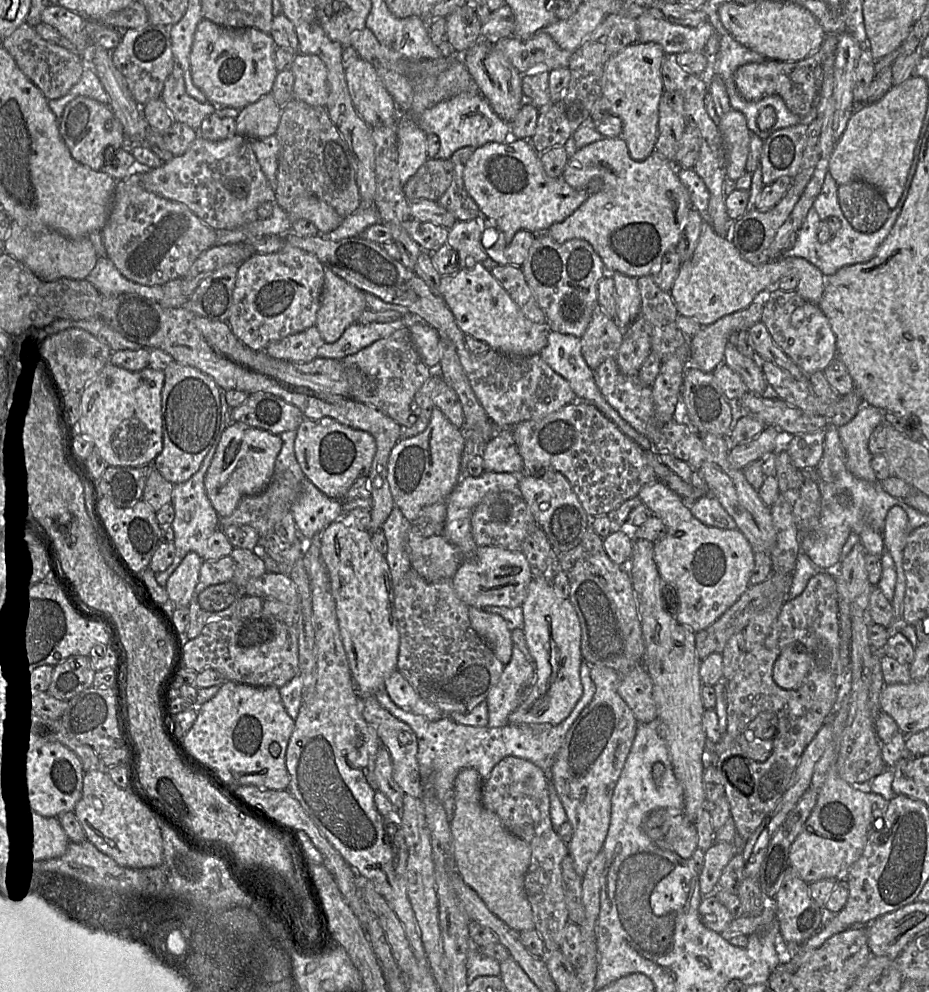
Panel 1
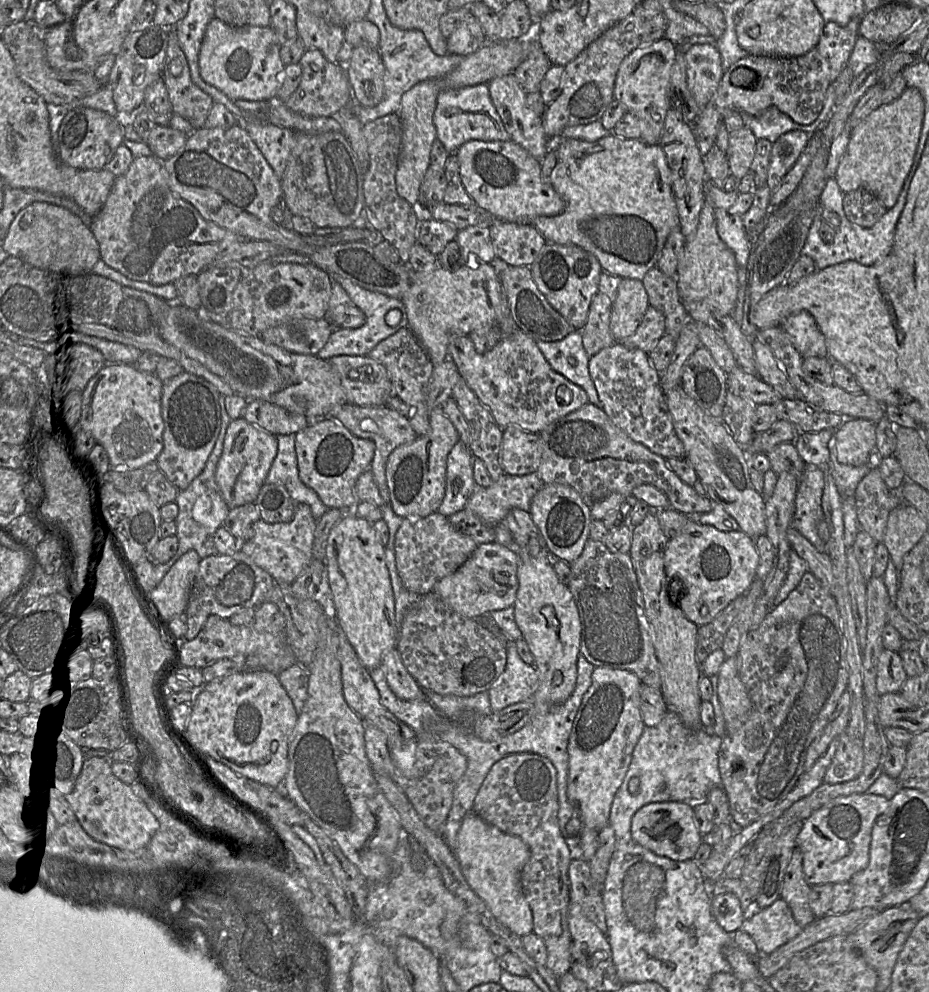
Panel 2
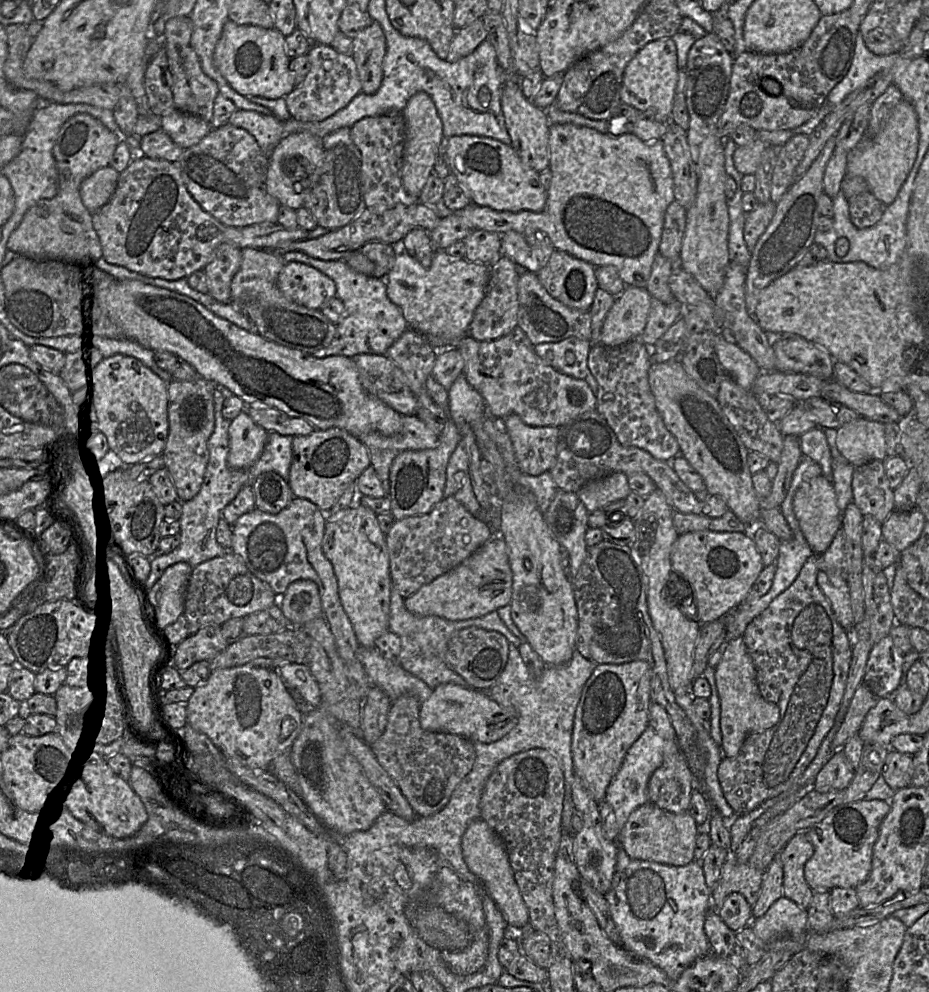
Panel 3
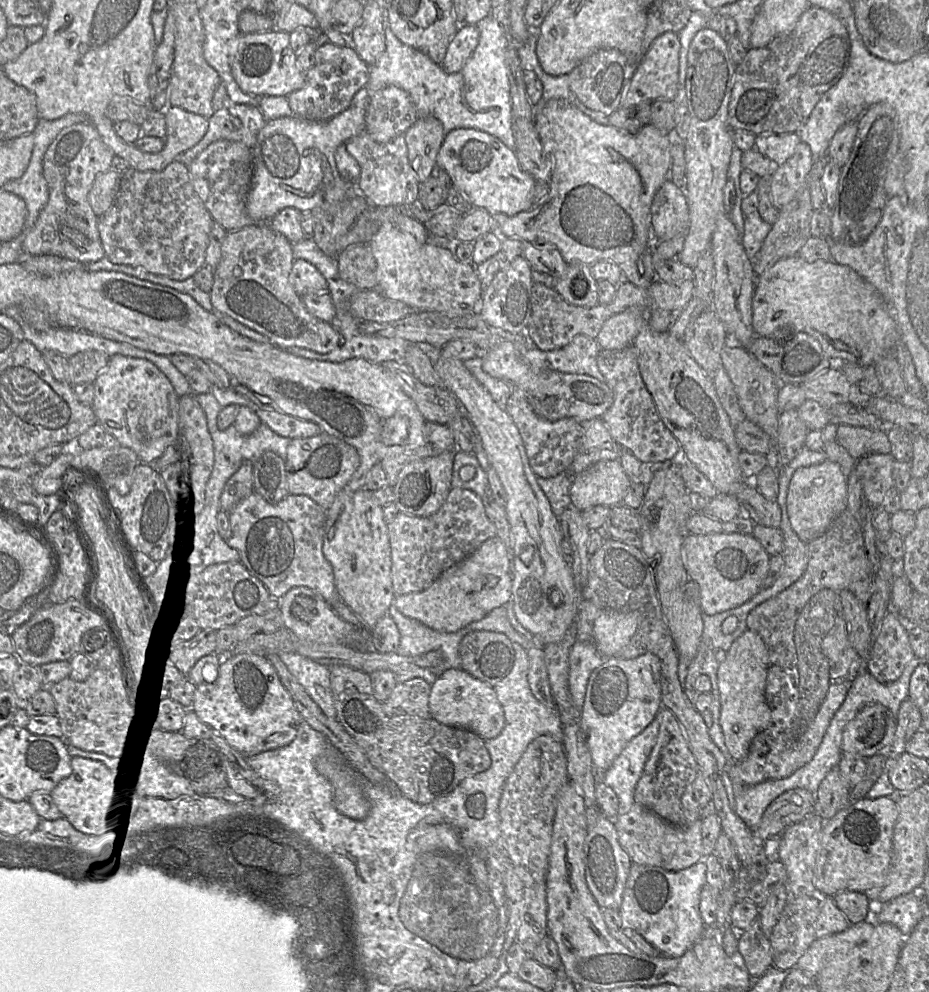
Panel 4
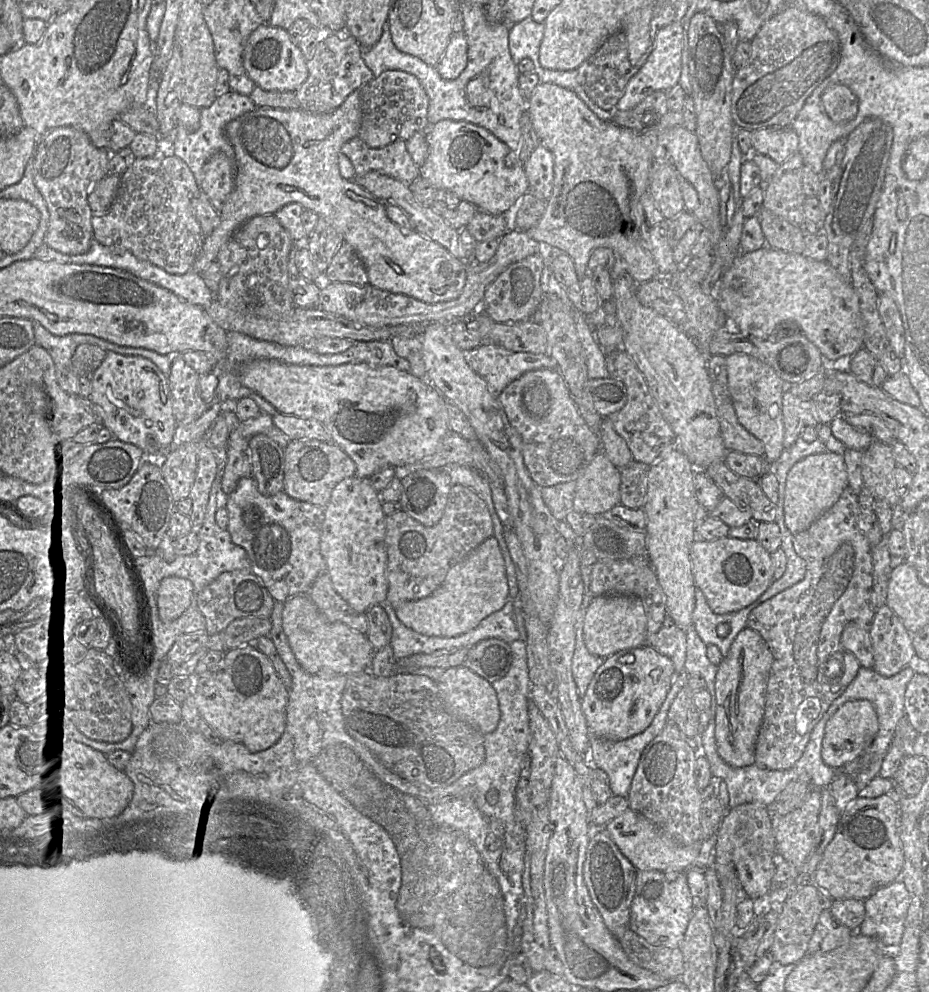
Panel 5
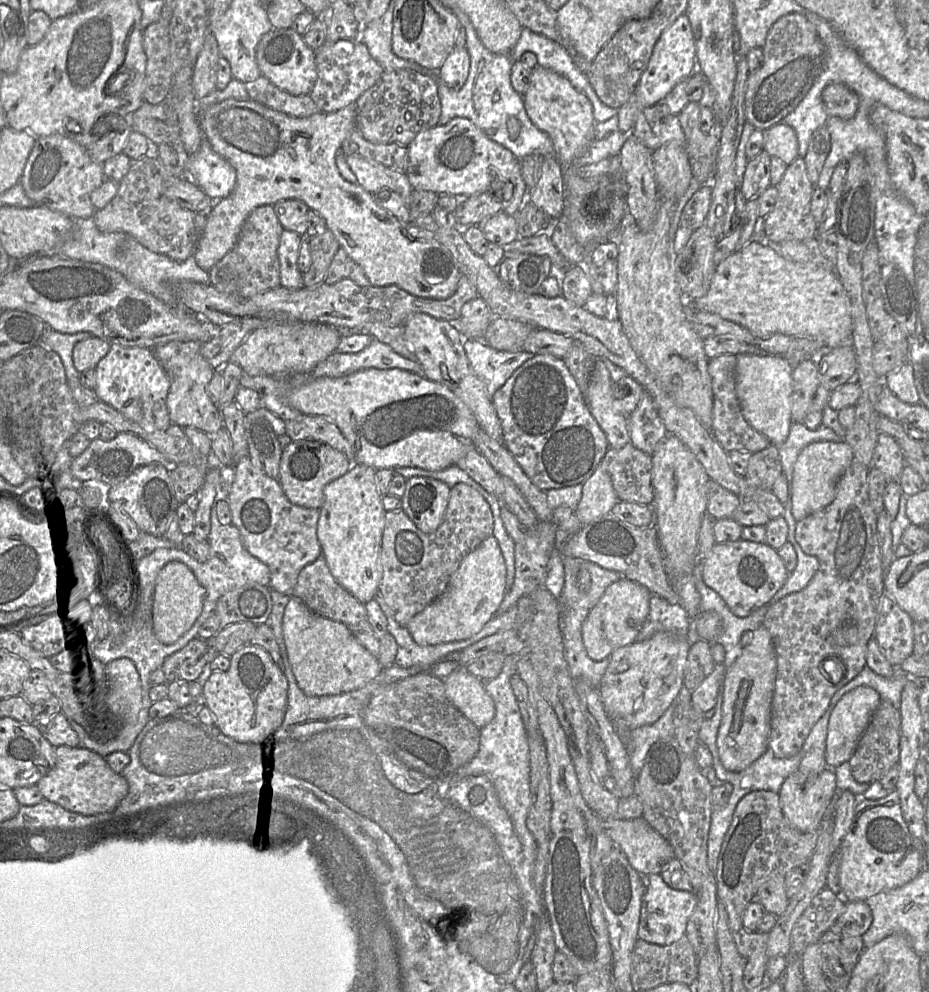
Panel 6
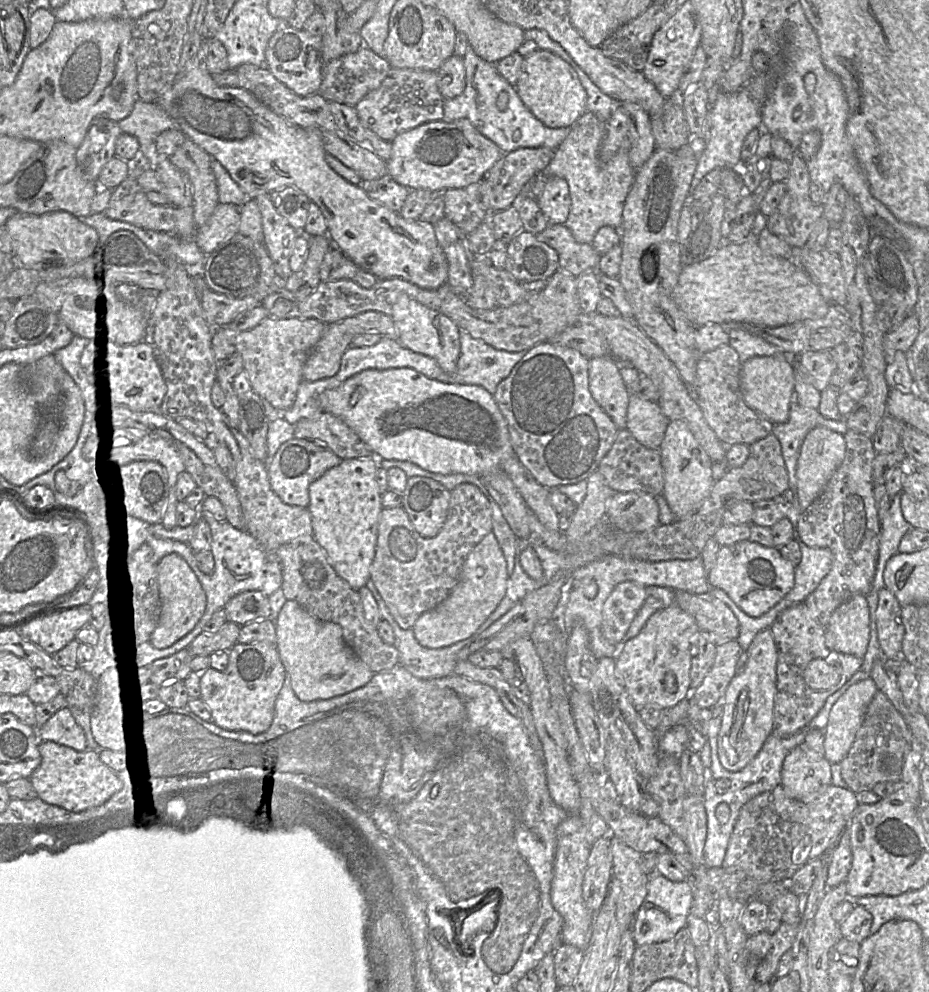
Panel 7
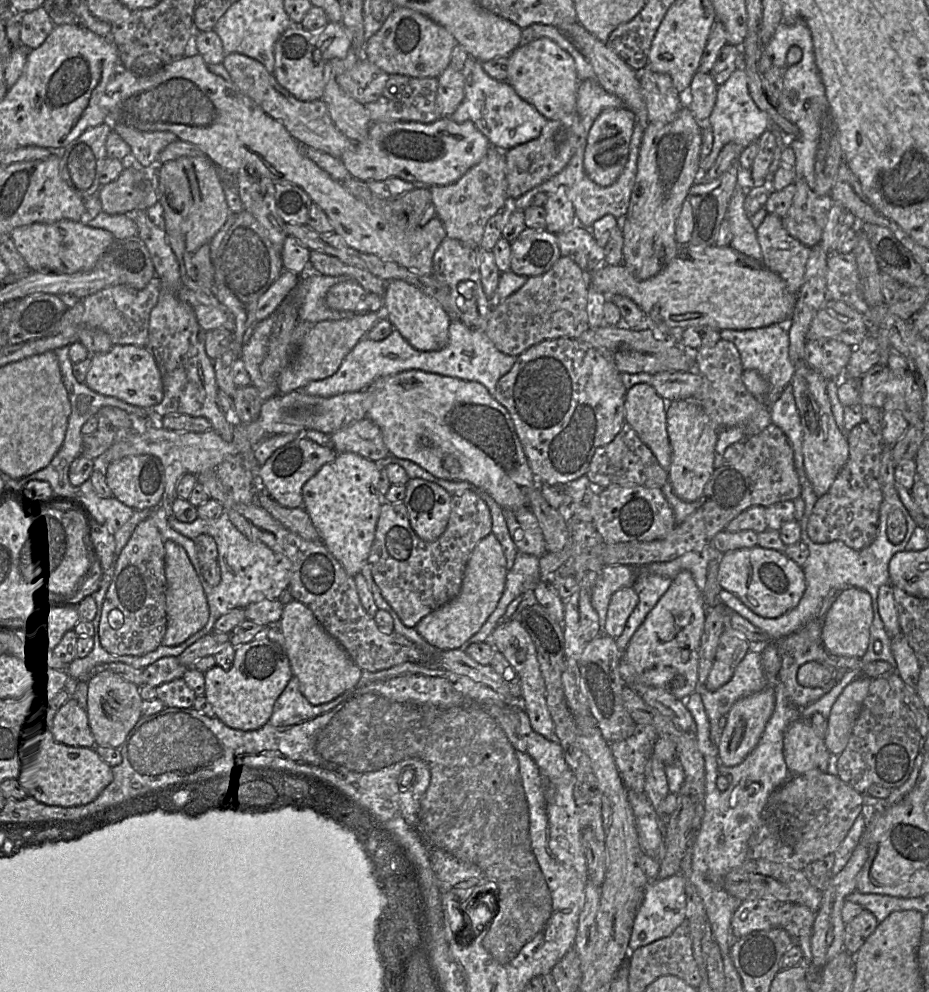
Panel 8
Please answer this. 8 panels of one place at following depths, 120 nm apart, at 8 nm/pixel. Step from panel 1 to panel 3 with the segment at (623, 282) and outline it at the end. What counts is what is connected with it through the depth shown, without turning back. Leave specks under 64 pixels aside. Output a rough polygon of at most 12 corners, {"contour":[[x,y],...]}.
{"contour":[[626,286],[604,320],[600,344],[638,338],[651,300]]}

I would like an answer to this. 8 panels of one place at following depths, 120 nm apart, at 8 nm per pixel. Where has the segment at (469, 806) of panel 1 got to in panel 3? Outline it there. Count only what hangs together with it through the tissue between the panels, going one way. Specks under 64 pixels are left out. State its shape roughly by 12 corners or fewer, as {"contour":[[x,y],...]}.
{"contour":[[481,818],[462,836],[469,870],[508,926],[529,912],[505,845]]}

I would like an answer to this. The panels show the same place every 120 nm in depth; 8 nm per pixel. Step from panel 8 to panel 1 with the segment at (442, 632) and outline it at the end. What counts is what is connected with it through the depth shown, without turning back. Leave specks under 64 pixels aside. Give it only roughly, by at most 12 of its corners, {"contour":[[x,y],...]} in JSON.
{"contour":[[476,548],[451,578],[468,607],[521,607],[521,551]]}

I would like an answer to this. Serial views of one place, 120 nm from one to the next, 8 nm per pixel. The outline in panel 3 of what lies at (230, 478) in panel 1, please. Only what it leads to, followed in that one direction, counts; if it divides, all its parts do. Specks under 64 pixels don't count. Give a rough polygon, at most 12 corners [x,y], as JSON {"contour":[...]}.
{"contour":[[244,410],[229,427],[228,465],[247,469],[268,432]]}

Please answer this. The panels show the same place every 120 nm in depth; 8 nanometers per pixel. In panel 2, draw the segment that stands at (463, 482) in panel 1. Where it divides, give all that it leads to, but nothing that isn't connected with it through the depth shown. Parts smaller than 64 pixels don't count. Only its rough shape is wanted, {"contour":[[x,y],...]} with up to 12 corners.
{"contour":[[537,473],[505,474],[477,487],[464,509],[496,525],[529,511],[545,485]]}

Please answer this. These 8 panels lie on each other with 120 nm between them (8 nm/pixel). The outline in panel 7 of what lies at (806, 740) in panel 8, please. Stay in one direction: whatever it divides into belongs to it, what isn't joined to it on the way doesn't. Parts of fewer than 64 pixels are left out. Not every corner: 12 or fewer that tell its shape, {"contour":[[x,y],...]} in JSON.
{"contour":[[805,743],[787,754],[786,794],[804,803],[832,784],[831,763]]}

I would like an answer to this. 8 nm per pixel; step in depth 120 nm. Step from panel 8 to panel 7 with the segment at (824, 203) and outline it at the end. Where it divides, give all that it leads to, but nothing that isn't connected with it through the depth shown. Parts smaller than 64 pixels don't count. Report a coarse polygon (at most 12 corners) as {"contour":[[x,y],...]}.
{"contour":[[795,152],[787,190],[766,227],[796,250],[824,214]]}

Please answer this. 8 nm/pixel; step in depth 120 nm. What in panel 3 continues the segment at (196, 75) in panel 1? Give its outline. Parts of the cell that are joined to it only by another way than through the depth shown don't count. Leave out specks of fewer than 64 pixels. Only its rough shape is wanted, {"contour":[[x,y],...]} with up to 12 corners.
{"contour":[[227,21],[213,60],[243,96],[295,88],[285,36]]}

